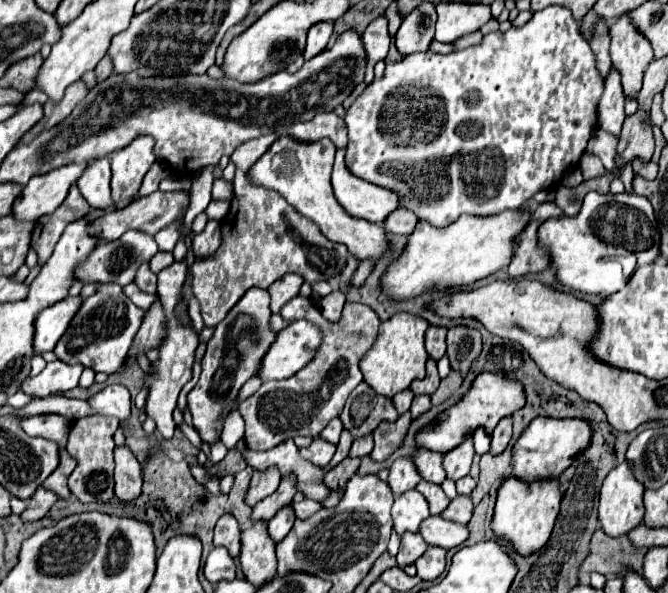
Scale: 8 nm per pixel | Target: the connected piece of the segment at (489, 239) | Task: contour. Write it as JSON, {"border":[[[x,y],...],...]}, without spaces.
{"border":[[[506,211],[504,215],[492,215],[492,219],[462,215],[446,227],[418,221],[402,253],[380,277],[380,289],[392,301],[406,301],[430,291],[472,285],[508,265],[508,259],[512,257],[512,239],[516,237],[516,231],[528,223],[528,215],[528,211]]]}

